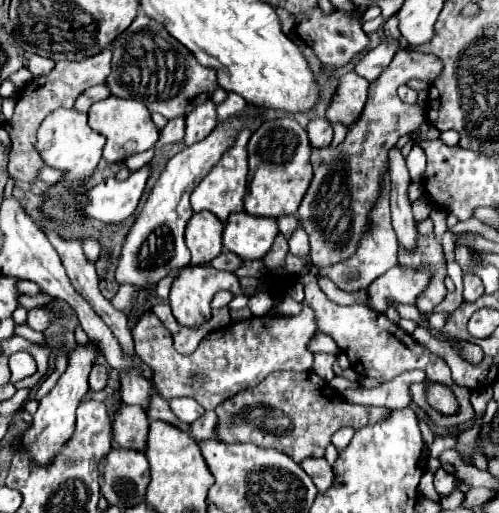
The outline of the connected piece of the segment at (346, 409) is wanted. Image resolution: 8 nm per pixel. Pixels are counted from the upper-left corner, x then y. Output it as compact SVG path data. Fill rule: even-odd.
M272 372L258 386L242 390L240 394L216 406L216 440L224 444L254 442L262 448L274 448L298 464L306 458L322 458L330 438L336 430L350 426L360 430L388 418L388 408L372 408L346 402L340 392L328 386L316 372Z

